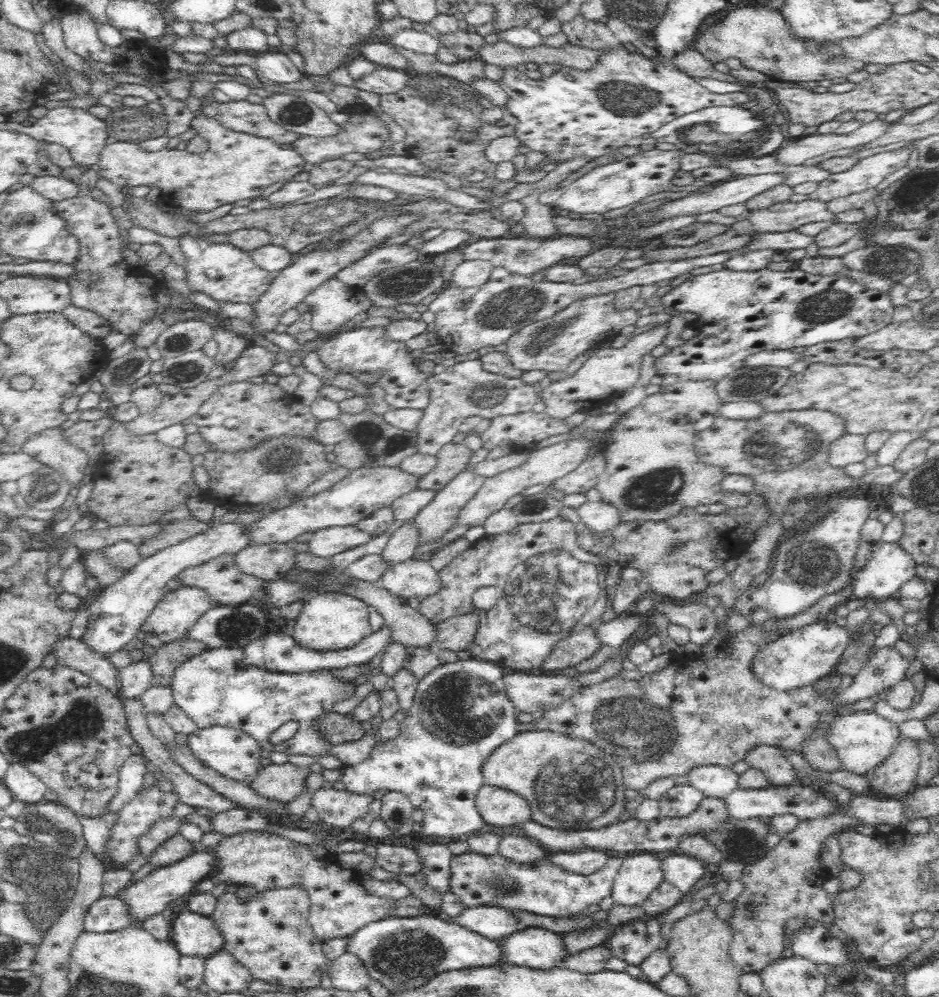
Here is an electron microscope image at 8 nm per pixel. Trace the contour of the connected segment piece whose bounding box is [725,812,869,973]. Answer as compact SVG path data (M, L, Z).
M834 812L829 813L828 816L820 816L814 818L814 820L801 820L797 824L797 827L794 828L792 832L788 832L785 834L780 842L775 845L773 849L769 849L769 851L764 855L762 860L758 860L758 862L754 862L752 865L746 865L742 874L742 880L744 882L744 892L738 896L738 898L734 899L734 906L736 906L736 912L734 912L734 916L732 918L726 918L725 922L728 923L728 926L732 927L733 941L731 942L729 953L734 961L734 964L741 969L743 973L754 972L759 973L763 968L766 968L769 964L772 964L775 960L782 958L782 954L784 952L784 936L785 928L784 924L786 924L786 920L788 918L794 918L794 916L810 916L810 918L814 918L814 920L818 920L818 922L824 922L824 926L830 924L830 922L834 922L834 909L830 906L830 902L828 902L828 896L824 894L824 890L822 890L822 882L826 881L824 878L818 878L818 874L820 874L820 864L818 864L818 852L820 852L824 841L830 836L837 833L841 833L844 830L853 829L860 825L869 825L865 824L861 820L854 818L851 814L844 814L843 812Z

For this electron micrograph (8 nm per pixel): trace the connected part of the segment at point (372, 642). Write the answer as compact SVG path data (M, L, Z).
M384 625L378 632L373 632L370 636L361 640L358 644L339 651L313 651L309 648L301 647L294 641L291 634L270 631L264 636L250 641L243 647L244 659L241 664L264 668L269 671L299 673L312 672L317 670L330 670L331 668L346 668L352 664L368 663L373 656L380 653L388 646L391 640L391 630Z

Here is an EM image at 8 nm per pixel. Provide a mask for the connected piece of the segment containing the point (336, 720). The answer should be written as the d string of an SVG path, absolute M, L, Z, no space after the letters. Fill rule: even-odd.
M332 712L322 716L317 719L315 728L332 745L358 742L365 736L361 723L353 720L350 713L342 715Z

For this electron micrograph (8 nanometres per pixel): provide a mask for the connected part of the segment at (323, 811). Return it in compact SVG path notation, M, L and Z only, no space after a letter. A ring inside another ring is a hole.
M320 788L312 796L311 804L321 822L336 828L346 828L354 820L364 818L373 802L371 795L356 795L346 790Z

